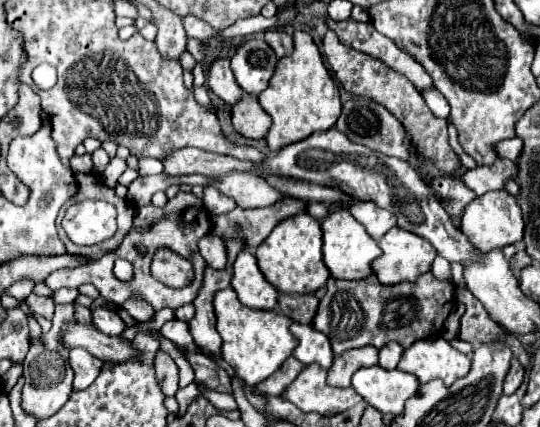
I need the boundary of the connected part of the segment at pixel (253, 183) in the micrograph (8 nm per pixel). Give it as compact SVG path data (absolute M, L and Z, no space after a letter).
M226 174L212 182L222 194L232 196L240 208L260 208L260 206L272 206L278 202L278 198L284 198L280 190L270 186L264 178L254 174Z

